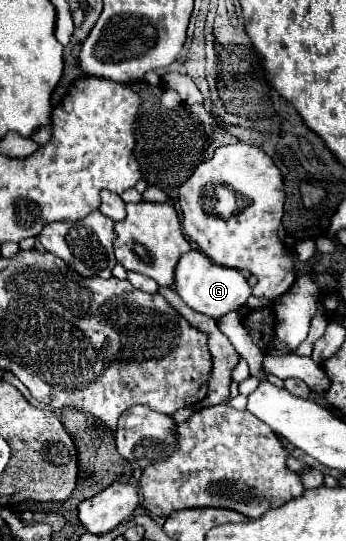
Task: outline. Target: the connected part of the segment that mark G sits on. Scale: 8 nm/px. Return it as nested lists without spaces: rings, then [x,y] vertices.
[[[192,249],[180,257],[176,265],[174,289],[190,309],[194,309],[196,313],[204,313],[212,319],[220,319],[222,315],[240,309],[250,297],[250,285],[238,269],[216,265],[198,249]]]

